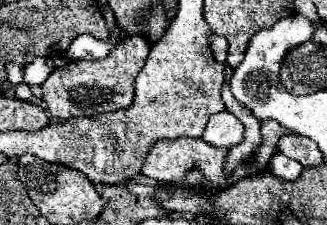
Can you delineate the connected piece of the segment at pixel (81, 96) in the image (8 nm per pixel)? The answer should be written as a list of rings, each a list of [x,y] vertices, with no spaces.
[[[139,35],[125,37],[123,43],[103,61],[87,63],[87,61],[69,61],[67,67],[55,69],[49,79],[41,85],[43,101],[47,103],[53,117],[63,121],[71,117],[93,117],[99,113],[127,109],[135,97],[135,77],[139,75],[147,55],[149,43],[139,39]]]

